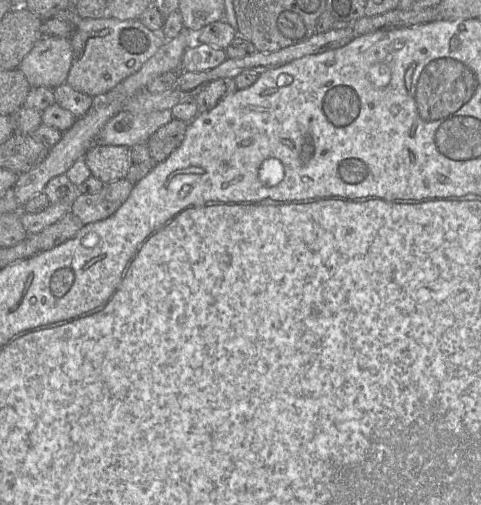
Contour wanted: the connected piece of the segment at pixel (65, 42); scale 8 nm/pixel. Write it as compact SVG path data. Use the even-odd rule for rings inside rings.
M43 36L23 59L19 69L32 87L55 89L66 83L72 61L70 39Z

